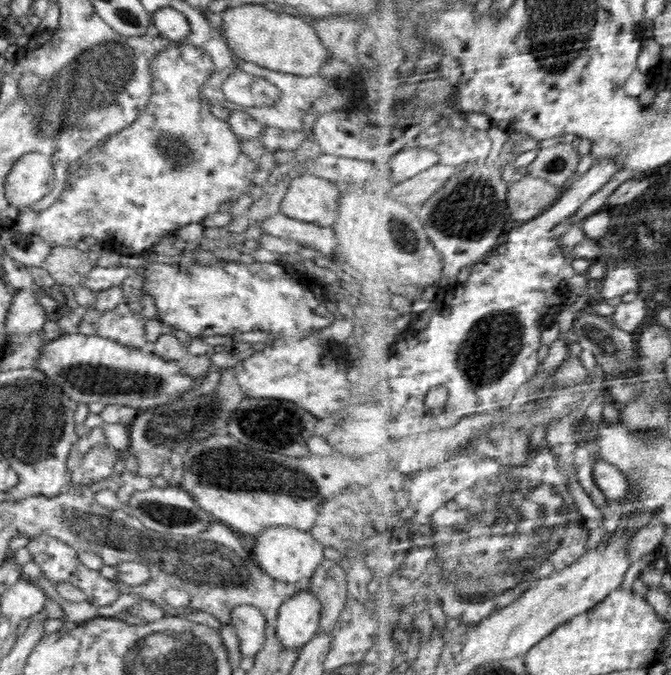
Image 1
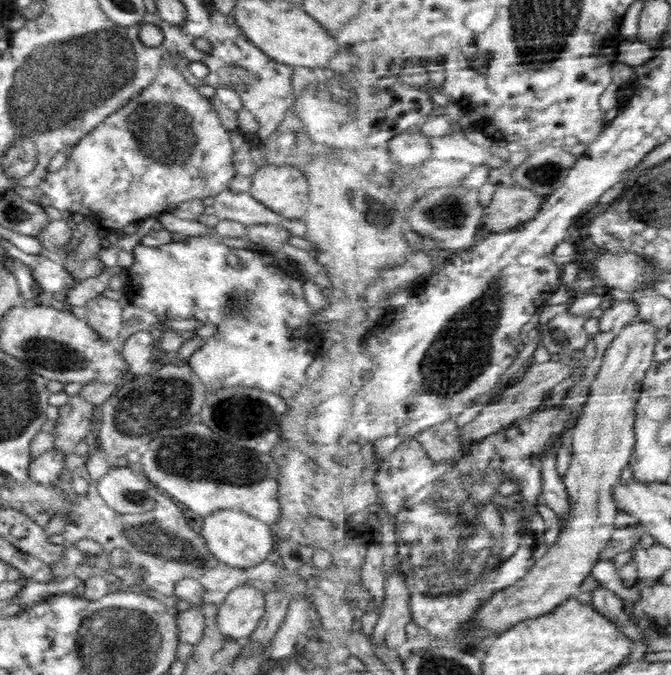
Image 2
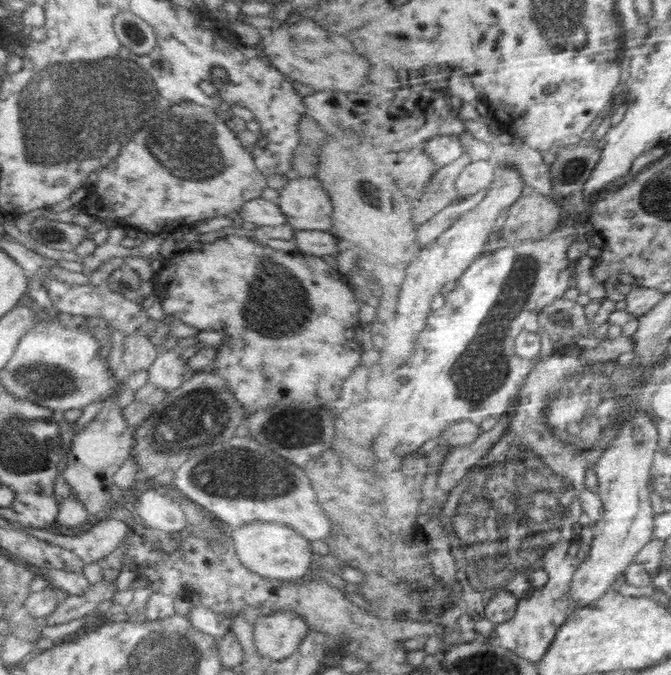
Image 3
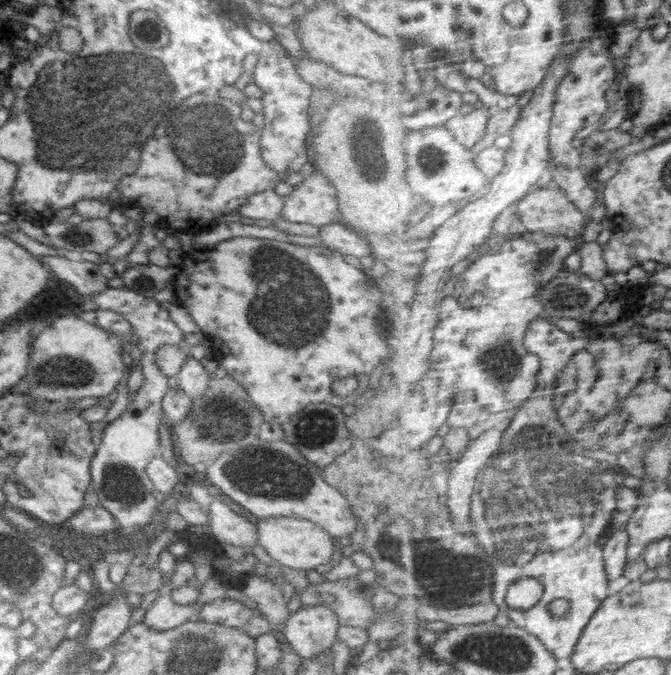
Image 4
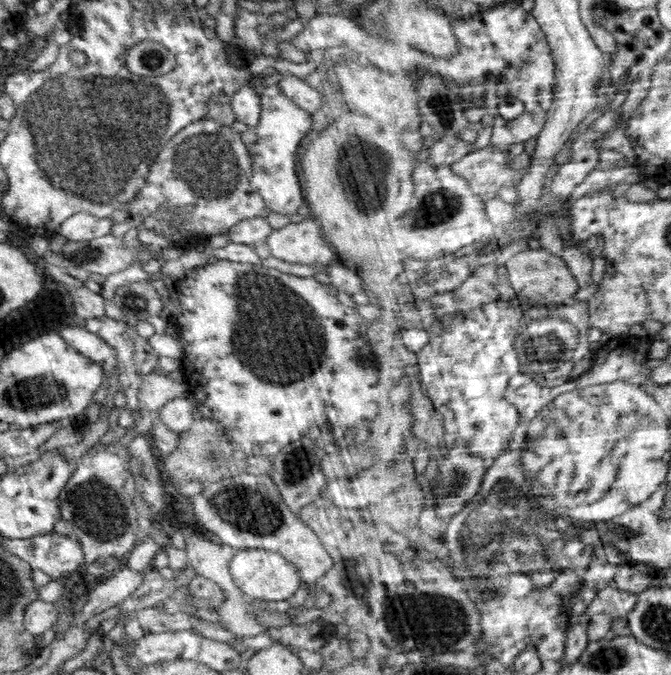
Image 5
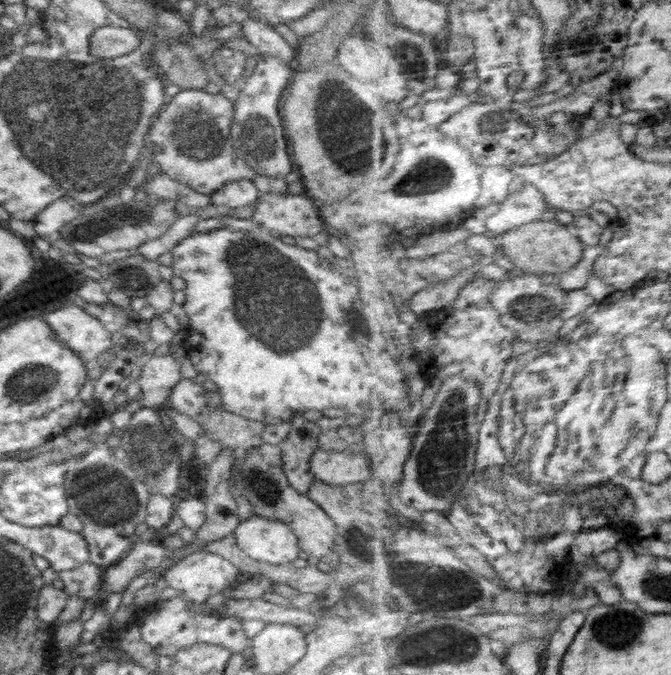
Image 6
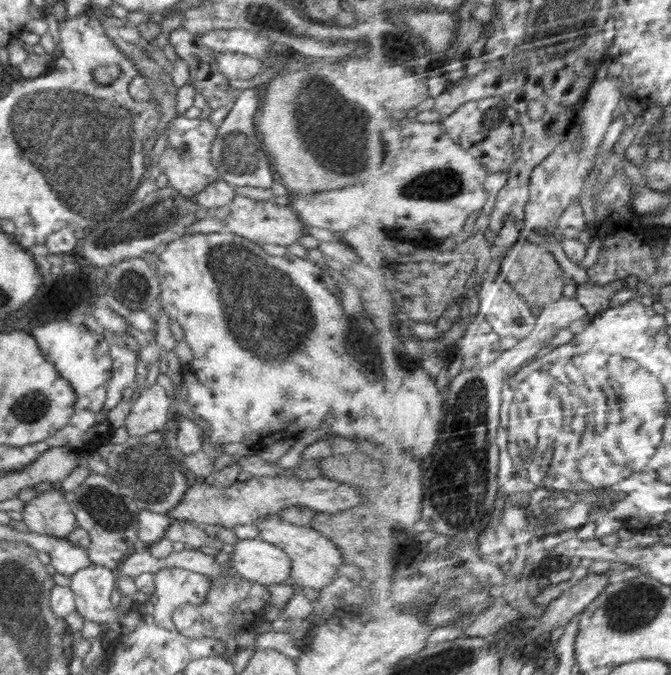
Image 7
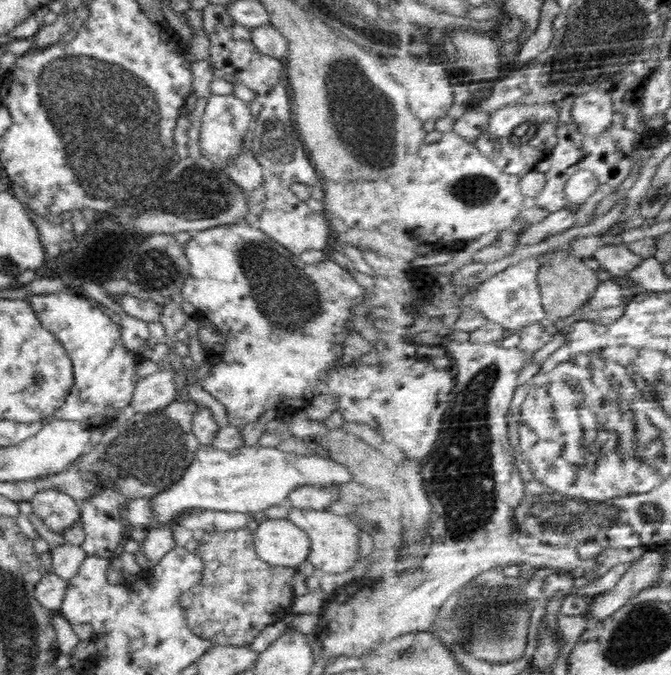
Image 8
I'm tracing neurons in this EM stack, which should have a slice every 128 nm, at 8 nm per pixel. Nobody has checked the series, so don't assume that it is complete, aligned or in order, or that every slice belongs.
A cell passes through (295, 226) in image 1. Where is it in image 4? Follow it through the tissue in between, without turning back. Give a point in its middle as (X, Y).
(263, 205)

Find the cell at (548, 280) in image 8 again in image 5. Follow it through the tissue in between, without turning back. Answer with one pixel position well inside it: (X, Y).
(540, 277)

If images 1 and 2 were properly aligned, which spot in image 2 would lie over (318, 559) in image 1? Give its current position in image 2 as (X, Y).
(270, 545)

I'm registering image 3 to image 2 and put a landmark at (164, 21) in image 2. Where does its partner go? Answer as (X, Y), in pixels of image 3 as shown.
(174, 47)

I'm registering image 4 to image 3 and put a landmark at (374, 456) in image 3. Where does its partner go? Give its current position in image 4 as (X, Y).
(390, 448)

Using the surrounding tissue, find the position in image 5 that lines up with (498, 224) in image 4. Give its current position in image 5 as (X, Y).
(490, 273)

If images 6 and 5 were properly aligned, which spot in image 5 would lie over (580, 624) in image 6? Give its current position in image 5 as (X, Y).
(578, 656)

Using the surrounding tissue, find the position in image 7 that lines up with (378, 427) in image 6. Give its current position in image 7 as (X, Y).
(396, 440)

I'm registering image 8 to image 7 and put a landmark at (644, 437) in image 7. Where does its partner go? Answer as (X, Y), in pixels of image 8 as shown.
(670, 442)

